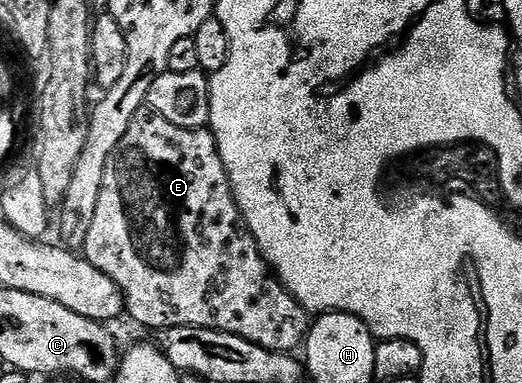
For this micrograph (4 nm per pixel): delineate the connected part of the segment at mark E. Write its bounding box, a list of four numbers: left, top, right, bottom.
[82,110,310,353]

